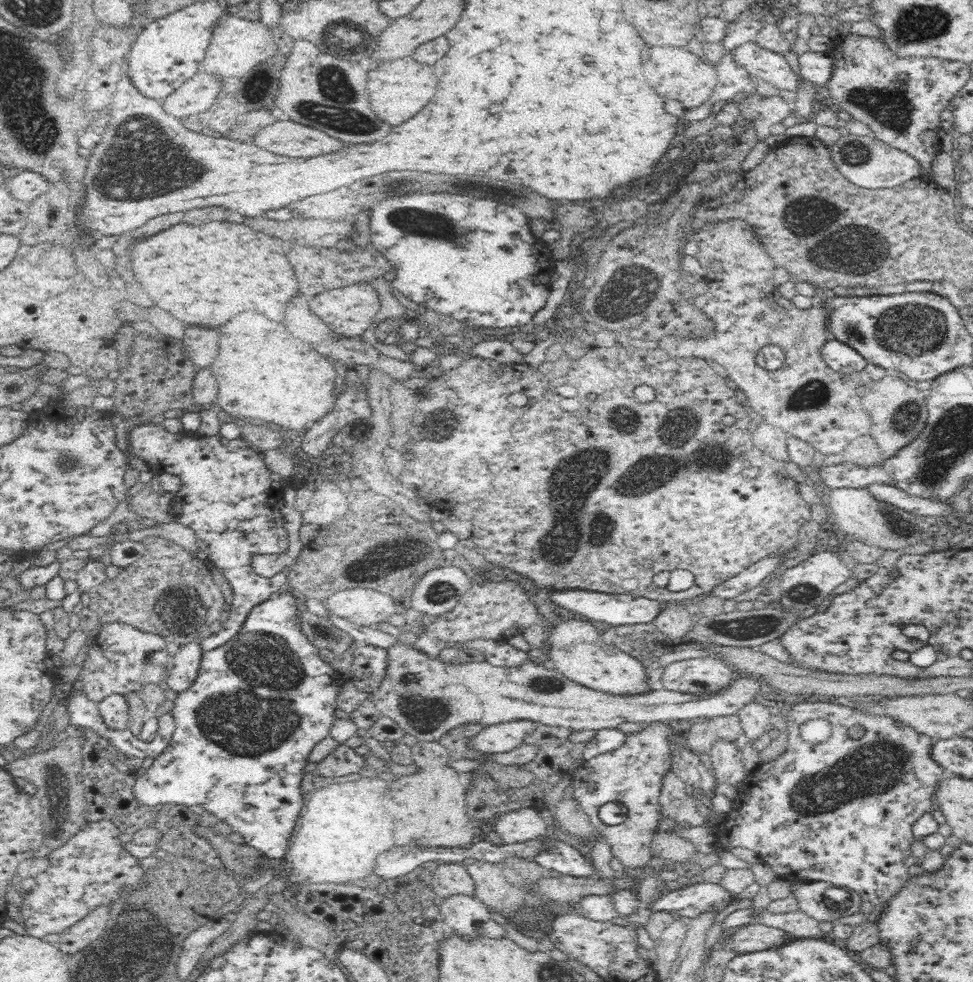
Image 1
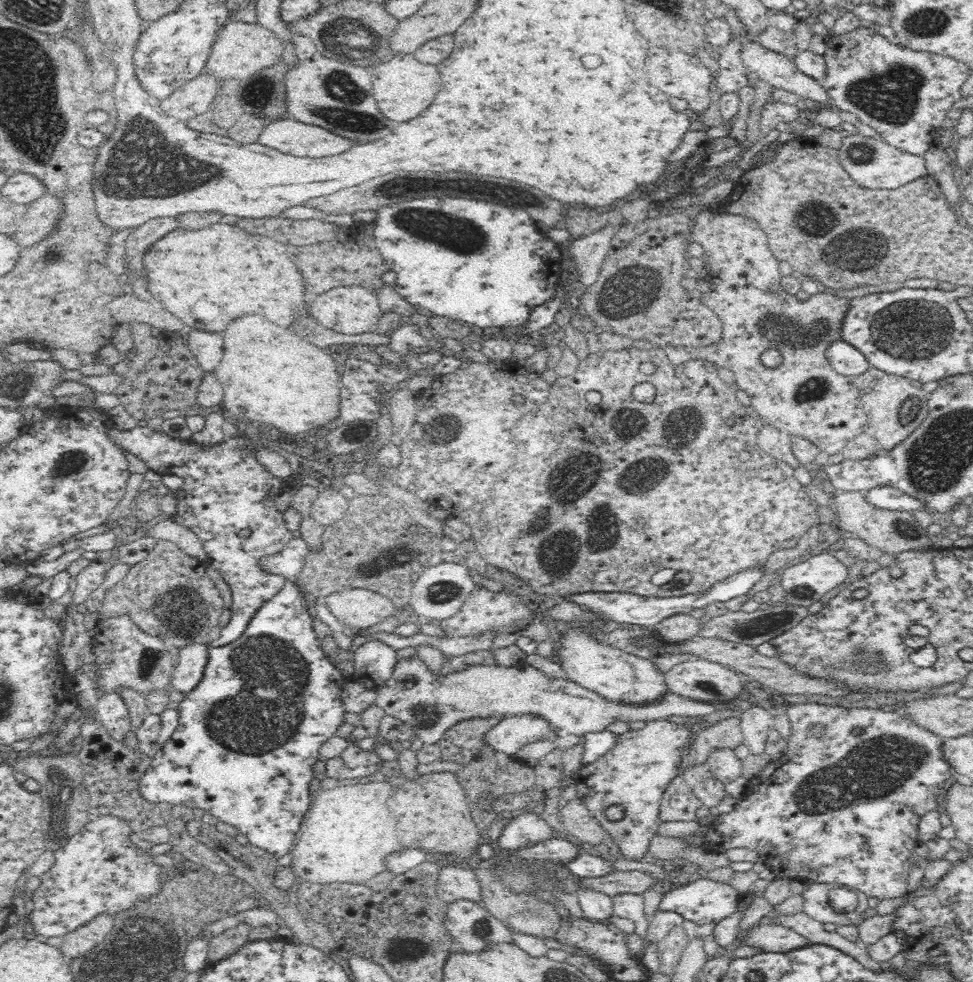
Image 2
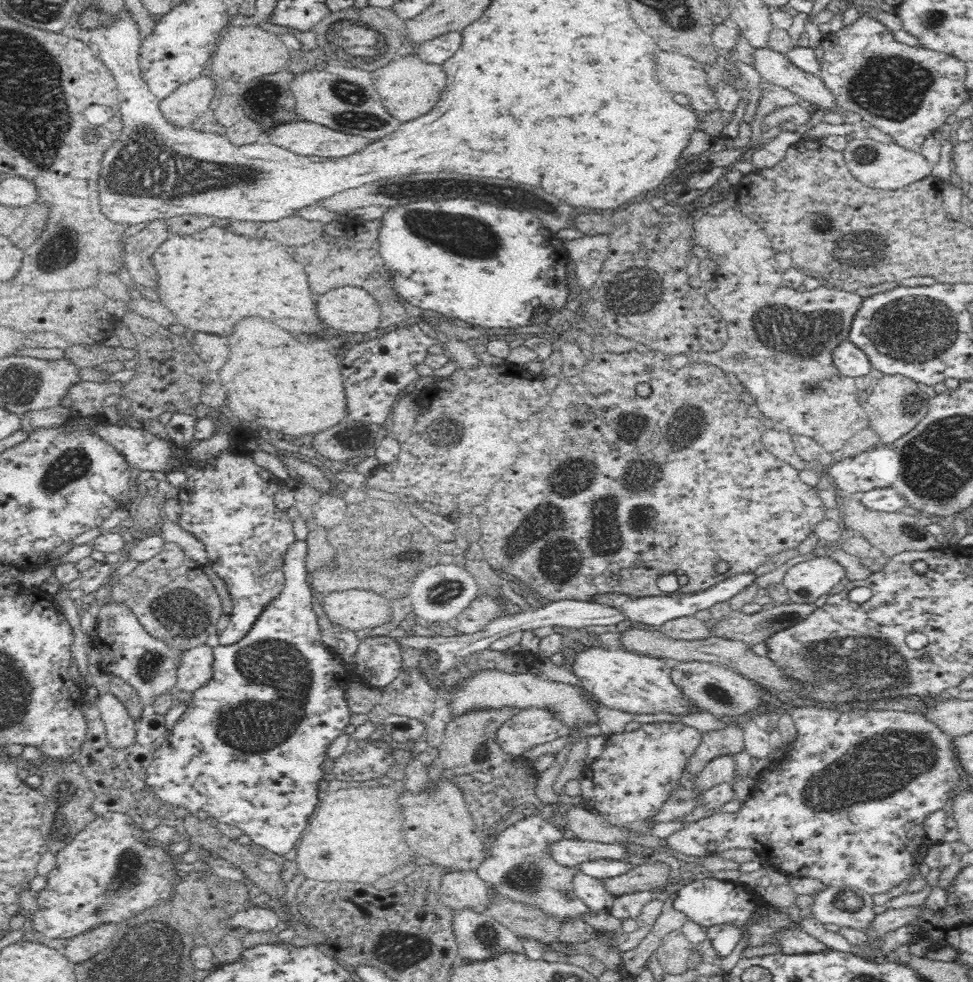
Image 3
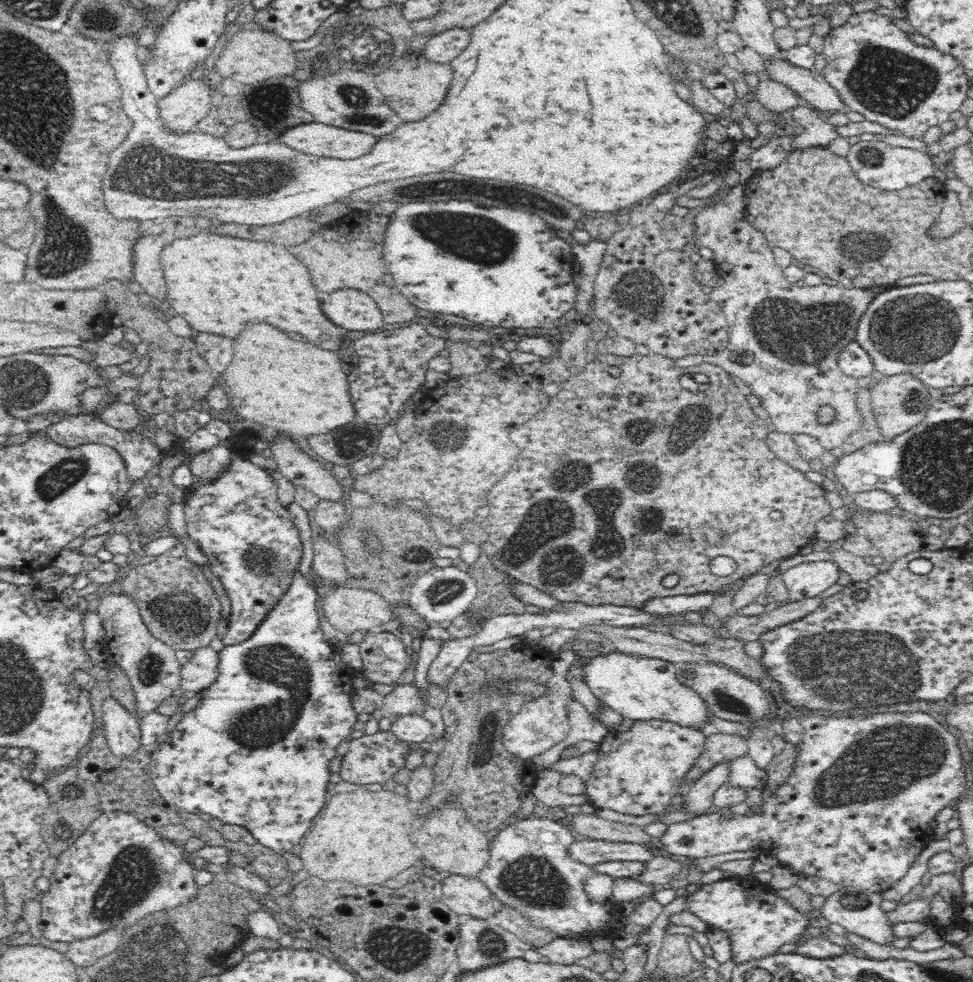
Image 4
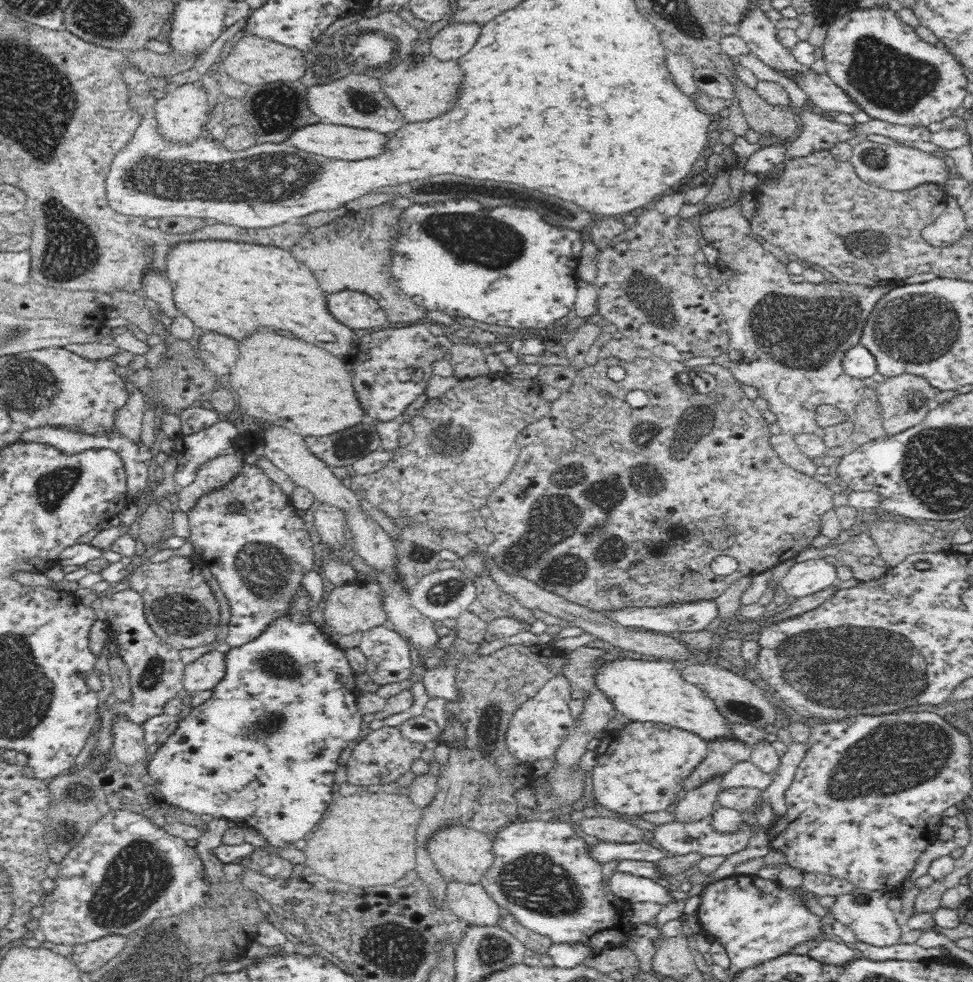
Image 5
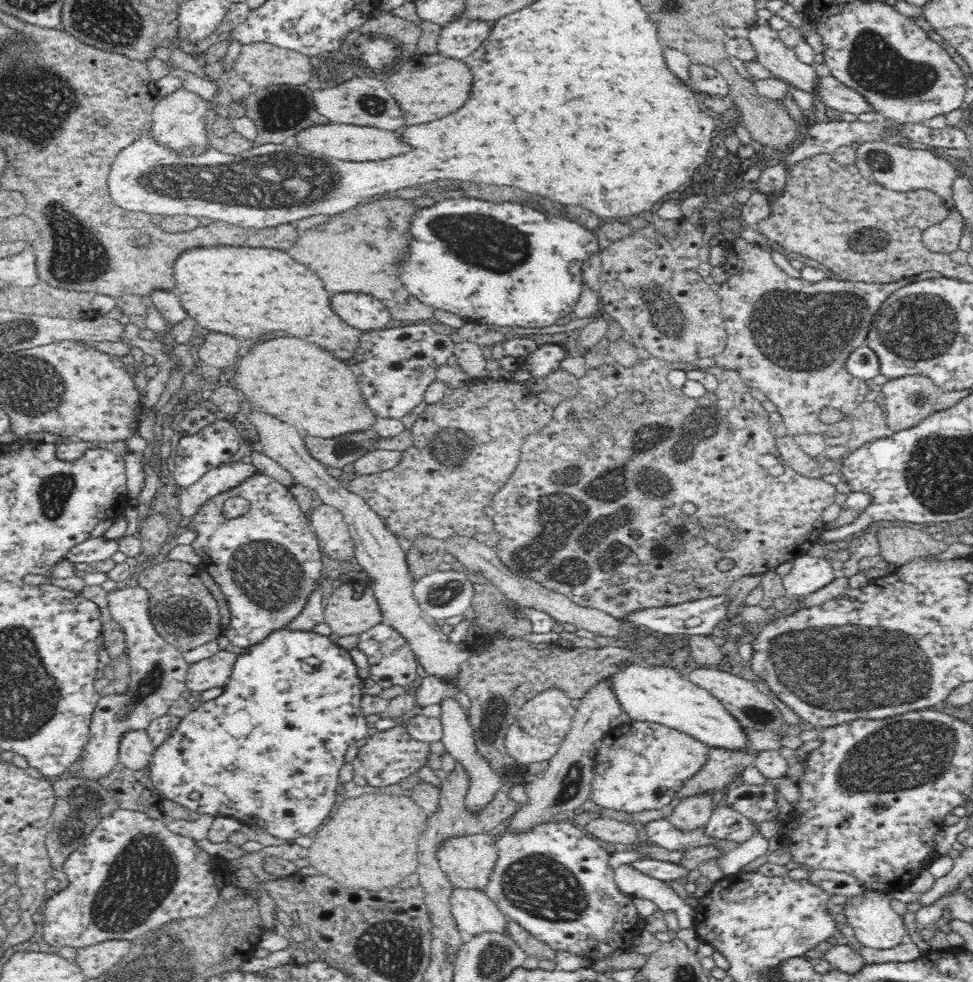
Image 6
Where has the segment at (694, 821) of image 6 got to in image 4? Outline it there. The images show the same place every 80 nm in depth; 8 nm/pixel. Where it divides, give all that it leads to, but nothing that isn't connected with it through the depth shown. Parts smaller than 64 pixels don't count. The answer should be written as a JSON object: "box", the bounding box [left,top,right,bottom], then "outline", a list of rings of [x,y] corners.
{"box":[682,762,731,817],"outline":[[[720,762],[712,770],[702,774],[690,791],[684,796],[682,811],[688,811],[697,817],[705,815],[712,808],[714,792],[727,784],[730,775],[731,762]]]}

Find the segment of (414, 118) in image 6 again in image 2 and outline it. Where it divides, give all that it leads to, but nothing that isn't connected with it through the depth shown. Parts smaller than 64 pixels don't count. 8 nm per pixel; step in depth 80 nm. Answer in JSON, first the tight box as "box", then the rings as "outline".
{"box":[372,56,440,122],"outline":[[[396,56],[372,70],[372,92],[380,112],[394,122],[408,122],[432,104],[440,86],[438,70],[432,64],[422,64],[412,56]]]}

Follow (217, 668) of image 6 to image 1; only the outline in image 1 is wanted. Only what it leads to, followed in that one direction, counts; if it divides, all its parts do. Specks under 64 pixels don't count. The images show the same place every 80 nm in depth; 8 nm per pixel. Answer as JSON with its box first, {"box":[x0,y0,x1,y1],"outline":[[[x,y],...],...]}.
{"box":[168,642,203,693],"outline":[[[181,642],[172,649],[173,663],[168,668],[168,690],[176,693],[186,690],[196,680],[203,648],[198,643]]]}

